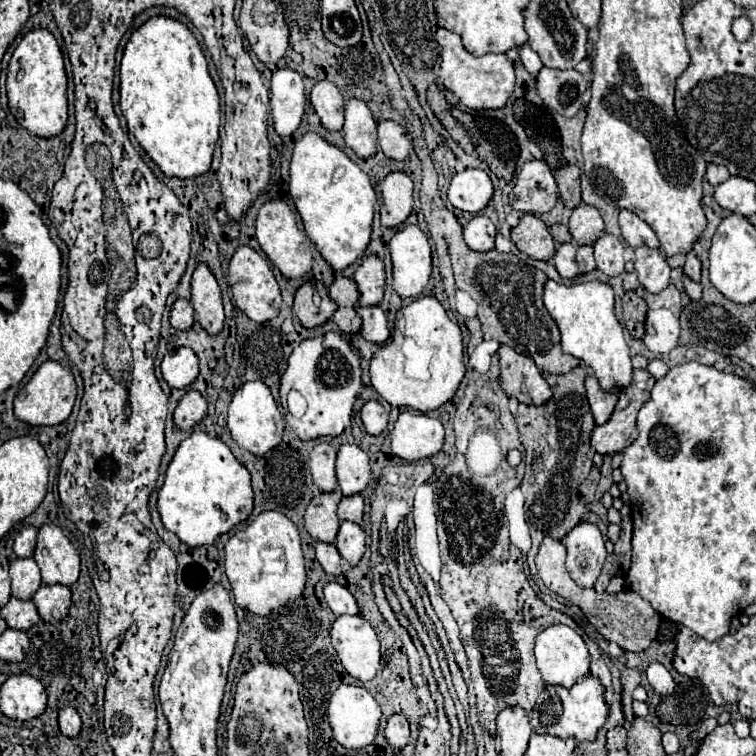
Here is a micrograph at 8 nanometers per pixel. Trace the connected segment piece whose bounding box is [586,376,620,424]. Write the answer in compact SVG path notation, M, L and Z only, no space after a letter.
M590 376L586 380L586 396L588 396L596 424L606 424L614 412L620 390L602 390L598 380L594 376Z

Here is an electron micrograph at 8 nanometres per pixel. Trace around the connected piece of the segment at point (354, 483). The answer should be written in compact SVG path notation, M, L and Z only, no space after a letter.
M342 444L338 448L336 476L342 496L360 494L370 482L370 464L368 454L356 444Z

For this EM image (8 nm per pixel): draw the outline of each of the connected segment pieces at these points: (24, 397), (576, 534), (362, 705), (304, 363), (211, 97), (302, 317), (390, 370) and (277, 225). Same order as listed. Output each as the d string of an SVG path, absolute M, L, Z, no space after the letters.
M48 360L34 372L30 382L18 392L14 400L14 414L18 420L32 426L56 426L70 416L74 400L76 400L76 382L72 372L64 368L60 362Z
M580 522L562 538L562 542L568 548L566 570L570 578L582 588L592 588L606 560L602 532L590 522Z
M342 684L334 690L334 694L330 696L330 704L328 704L328 722L332 728L332 734L336 738L338 744L342 744L348 750L358 750L364 748L368 744L374 742L376 738L376 730L378 730L378 720L382 716L382 710L378 706L378 702L372 698L372 694L362 688L362 686L348 686Z
M334 332L316 336L298 344L288 358L288 368L282 376L280 402L286 406L286 396L290 390L298 390L308 400L308 410L302 418L292 418L286 414L286 422L296 430L300 440L314 440L322 436L340 436L346 426L350 426L352 406L360 390L360 360L348 346L348 342Z
M154 16L132 32L120 66L120 108L128 122L128 132L134 134L144 152L166 176L194 178L210 170L220 128L220 96L208 74L202 48L184 24L168 16Z
M306 282L298 288L294 298L294 314L304 328L316 328L332 318L336 312L334 300L330 300L326 288L320 282Z
M424 296L424 298L416 298L414 302L406 304L396 314L392 340L388 342L388 346L382 346L370 362L370 380L376 392L384 400L388 400L392 406L430 412L446 404L456 394L464 378L464 370L466 370L462 358L464 358L464 342L462 342L462 332L458 324L450 320L444 306L434 296Z
M282 200L266 202L256 218L256 238L260 248L266 252L268 260L286 276L286 278L302 278L312 270L312 252L310 240L298 230L296 216Z

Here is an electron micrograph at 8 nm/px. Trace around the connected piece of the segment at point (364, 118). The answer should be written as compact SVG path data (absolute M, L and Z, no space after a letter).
M354 98L346 104L346 122L344 122L344 142L362 158L374 156L378 150L376 142L376 122L370 108Z

